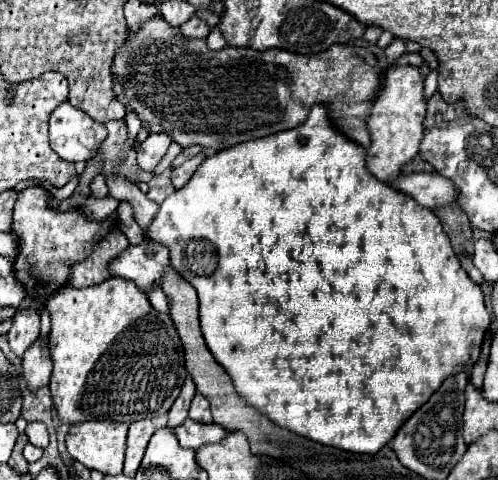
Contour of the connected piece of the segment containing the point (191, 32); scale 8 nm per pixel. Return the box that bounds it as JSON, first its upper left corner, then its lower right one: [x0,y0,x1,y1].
[180,16,210,38]

